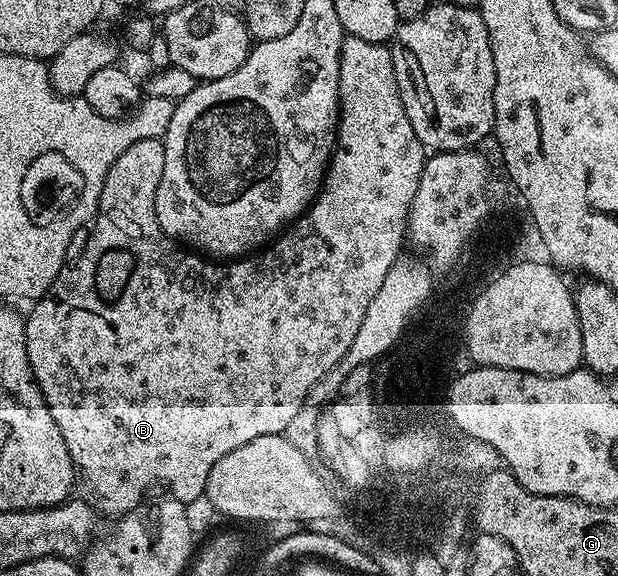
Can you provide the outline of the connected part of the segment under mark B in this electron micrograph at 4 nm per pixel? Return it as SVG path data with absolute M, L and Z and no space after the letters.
M350 35L345 38L340 54L338 146L333 150L328 169L324 173L320 194L316 196L312 206L275 242L265 246L257 254L261 254L257 259L240 257L217 265L211 258L185 249L160 228L154 209L158 181L162 181L162 165L166 165L164 144L160 139L134 141L134 145L130 145L130 149L126 149L126 153L122 153L122 157L118 157L114 165L110 165L106 181L102 185L100 205L87 232L88 240L85 241L80 256L76 260L73 258L58 273L45 295L31 304L29 311L32 312L24 319L26 353L32 375L40 386L45 405L50 409L50 417L54 417L62 433L75 470L79 474L81 471L85 481L104 498L100 503L101 508L99 507L101 512L109 511L115 517L120 517L137 510L145 502L144 494L155 483L184 483L185 496L188 499L205 494L208 474L218 460L258 437L279 435L286 431L290 421L309 402L308 394L315 389L316 382L319 384L332 367L343 361L362 326L367 306L374 300L374 295L381 288L390 267L401 257L400 246L405 246L406 243L410 205L414 201L414 193L418 193L418 181L422 177L425 158L426 148L414 133L414 125L410 125L410 117L406 117L406 109L402 105L391 46L362 41L362 37Z

